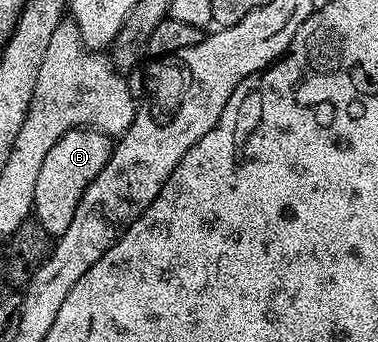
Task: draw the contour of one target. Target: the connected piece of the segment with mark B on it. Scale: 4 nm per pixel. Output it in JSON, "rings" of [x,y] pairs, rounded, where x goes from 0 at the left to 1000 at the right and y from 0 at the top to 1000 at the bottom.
{"rings":[[[196,374],[161,404],[151,404],[140,439],[119,450],[119,474],[108,474],[108,500],[98,506],[98,556],[93,558],[90,640],[138,690],[153,696],[183,673],[183,649],[193,649],[193,626],[204,626],[204,602],[225,567],[225,556],[278,497],[294,459],[296,401],[280,398],[257,374]]]}

